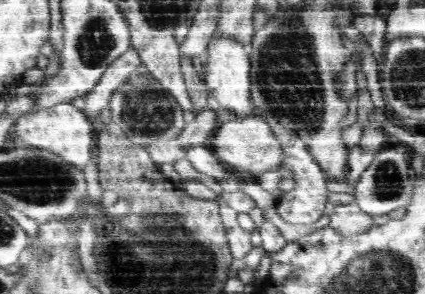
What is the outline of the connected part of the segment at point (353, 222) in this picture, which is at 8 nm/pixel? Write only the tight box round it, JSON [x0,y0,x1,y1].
[326,203,372,237]

